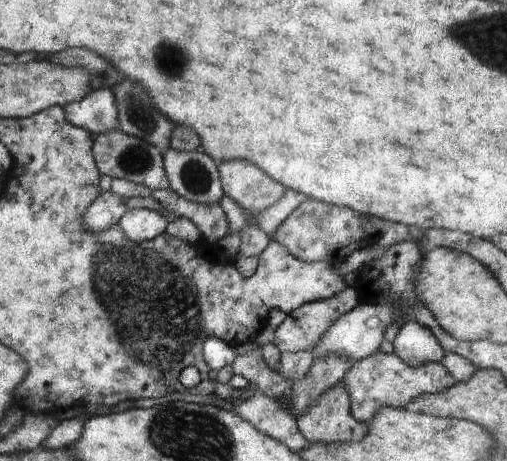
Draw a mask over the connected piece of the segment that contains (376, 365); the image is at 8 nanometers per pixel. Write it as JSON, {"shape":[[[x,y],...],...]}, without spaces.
{"shape":[[[375,352],[371,357],[354,362],[342,382],[351,394],[352,415],[370,424],[383,407],[404,409],[422,395],[436,394],[449,389],[457,380],[442,363],[426,363],[419,367],[406,364],[396,353]]]}

